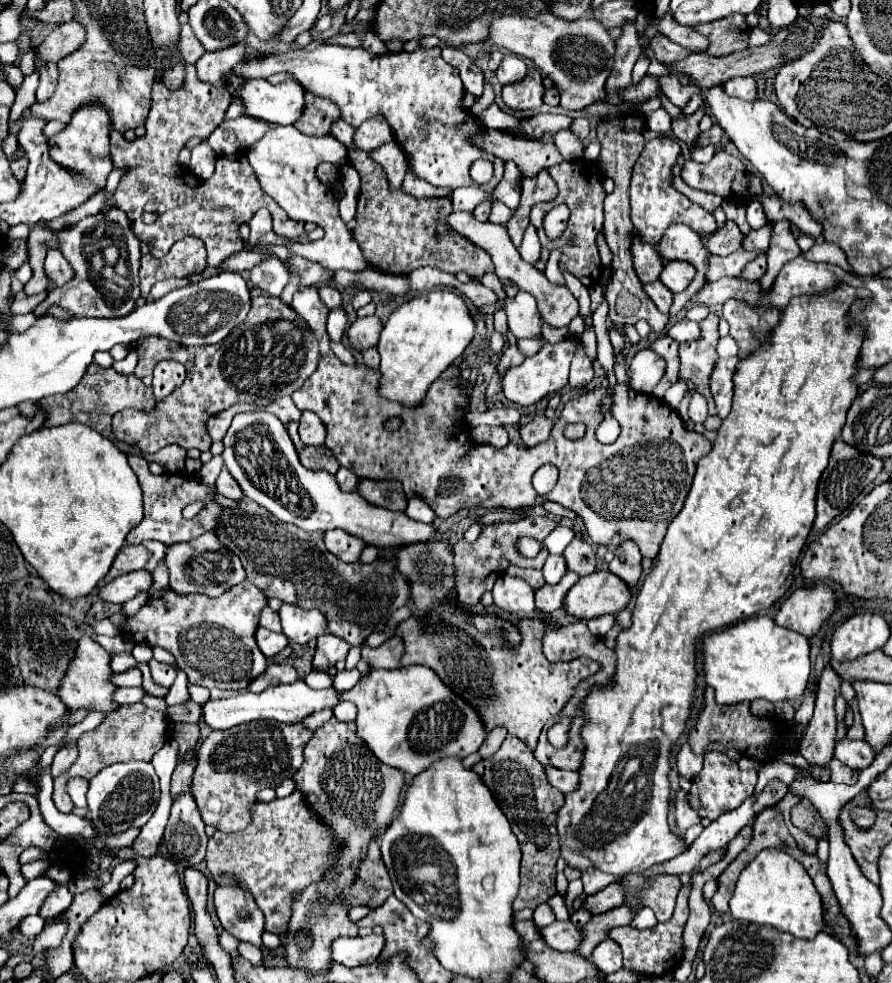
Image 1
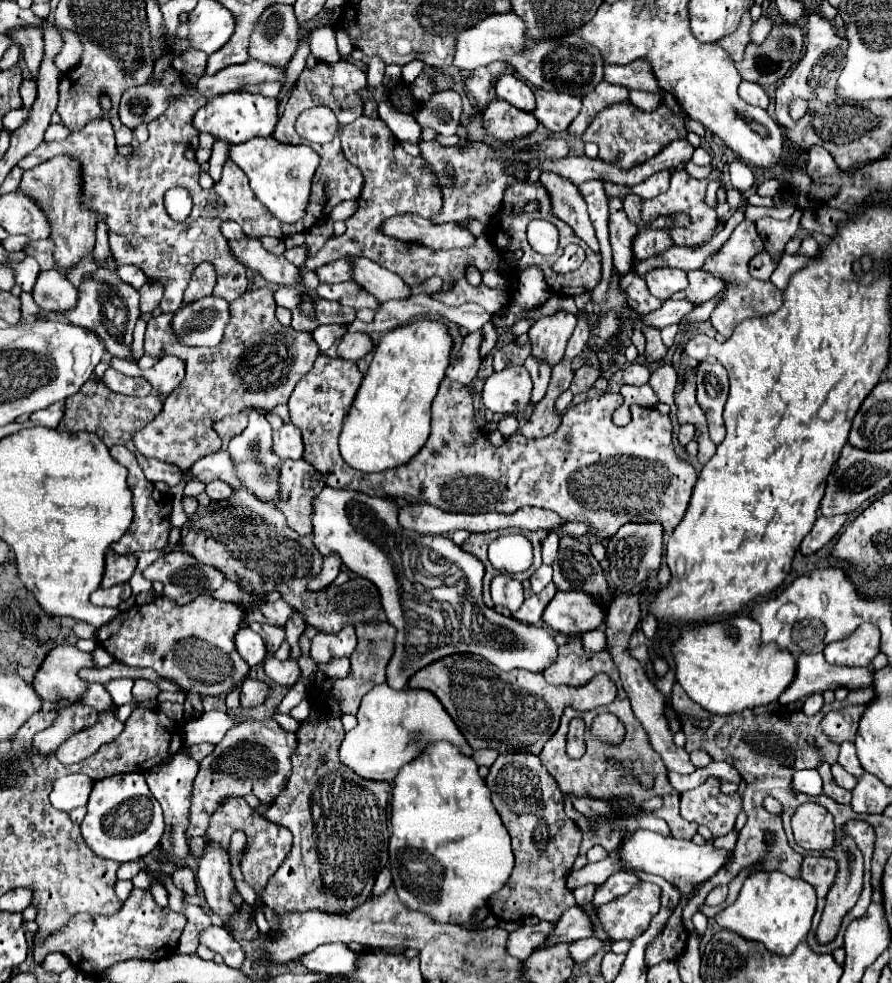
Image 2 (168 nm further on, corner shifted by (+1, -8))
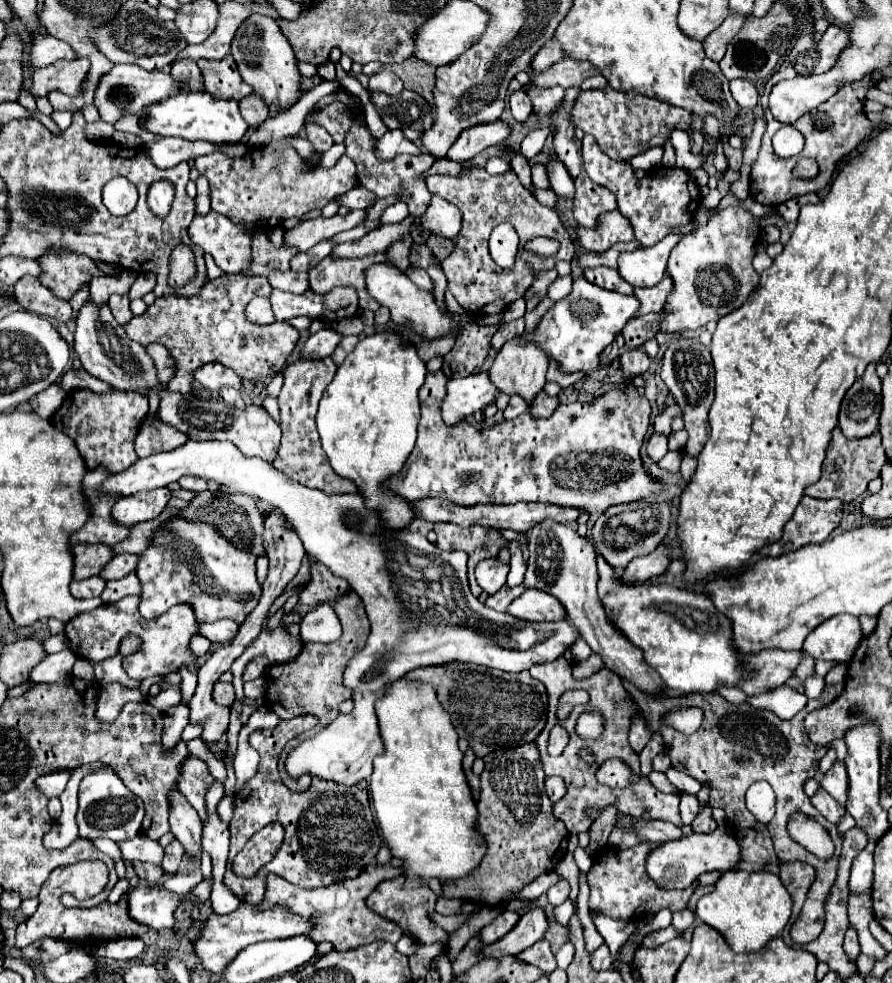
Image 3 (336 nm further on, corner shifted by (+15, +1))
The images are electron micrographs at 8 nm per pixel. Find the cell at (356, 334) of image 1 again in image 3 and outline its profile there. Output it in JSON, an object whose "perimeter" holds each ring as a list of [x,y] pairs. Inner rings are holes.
{"perimeter":[[[320,329],[318,333],[310,335],[308,341],[302,347],[302,357],[304,359],[324,359],[330,357],[336,345],[340,343],[342,335],[336,333],[334,329]]]}

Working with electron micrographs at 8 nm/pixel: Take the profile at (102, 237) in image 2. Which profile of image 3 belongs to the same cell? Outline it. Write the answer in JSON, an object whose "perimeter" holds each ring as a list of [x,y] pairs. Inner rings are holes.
{"perimeter":[[[120,275],[120,277],[94,277],[90,285],[88,301],[96,305],[106,305],[112,293],[128,293],[138,275]]]}

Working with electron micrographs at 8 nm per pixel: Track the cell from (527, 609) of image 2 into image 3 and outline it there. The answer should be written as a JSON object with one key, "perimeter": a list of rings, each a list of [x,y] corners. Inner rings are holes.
{"perimeter":[[[518,585],[518,587],[502,587],[500,591],[496,591],[494,595],[490,595],[490,597],[486,599],[486,607],[494,609],[494,611],[506,611],[506,607],[508,607],[516,597],[520,597],[522,591],[524,591],[522,585]]]}

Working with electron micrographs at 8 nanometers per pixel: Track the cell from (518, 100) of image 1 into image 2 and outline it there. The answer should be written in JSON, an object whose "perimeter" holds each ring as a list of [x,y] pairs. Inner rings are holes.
{"perimeter":[[[494,98],[484,112],[484,128],[488,128],[488,132],[500,142],[526,136],[534,132],[536,126],[538,120],[534,118],[532,112],[518,110],[516,106],[500,98]]]}

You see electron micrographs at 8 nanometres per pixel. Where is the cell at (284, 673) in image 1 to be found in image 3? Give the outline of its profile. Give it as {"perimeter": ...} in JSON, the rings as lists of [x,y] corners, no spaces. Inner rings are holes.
{"perimeter":[[[216,681],[214,683],[214,691],[212,691],[212,699],[220,705],[226,705],[230,707],[232,705],[232,683],[222,683],[222,681]]]}

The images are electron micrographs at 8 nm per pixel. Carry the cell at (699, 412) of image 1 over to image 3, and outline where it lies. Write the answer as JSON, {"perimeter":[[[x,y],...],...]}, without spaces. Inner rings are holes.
{"perimeter":[[[652,435],[648,445],[646,445],[646,453],[652,461],[660,461],[668,451],[668,437],[656,437]]]}

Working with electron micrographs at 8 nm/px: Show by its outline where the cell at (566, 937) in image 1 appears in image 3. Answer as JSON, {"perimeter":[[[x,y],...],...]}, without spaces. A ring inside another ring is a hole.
{"perimeter":[[[502,911],[492,923],[488,923],[486,927],[480,929],[480,941],[484,945],[490,945],[494,941],[498,941],[500,937],[504,937],[518,921],[520,917],[514,911]]]}

